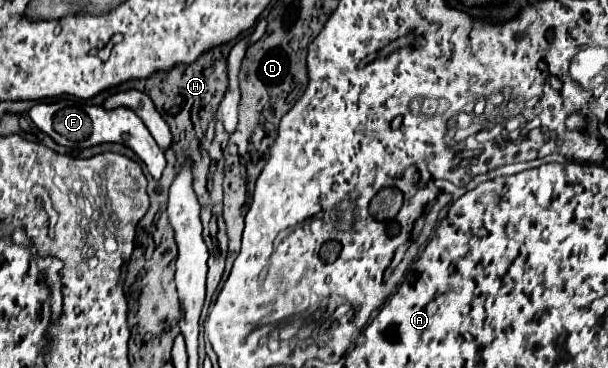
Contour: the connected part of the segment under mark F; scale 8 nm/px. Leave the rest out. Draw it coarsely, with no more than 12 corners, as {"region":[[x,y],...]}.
{"region":[[38,102],[32,122],[62,146],[130,146],[160,180],[164,150],[124,106]]}

